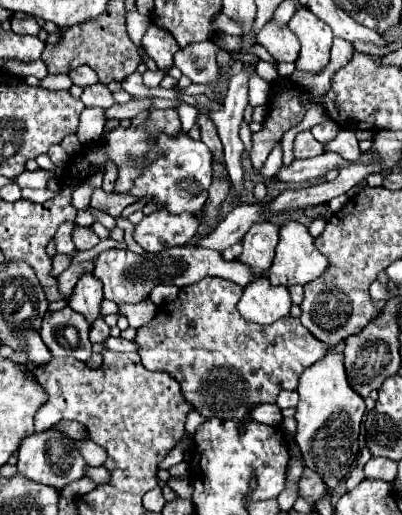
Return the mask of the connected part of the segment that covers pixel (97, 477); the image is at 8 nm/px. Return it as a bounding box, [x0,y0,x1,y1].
[84,466,108,484]

